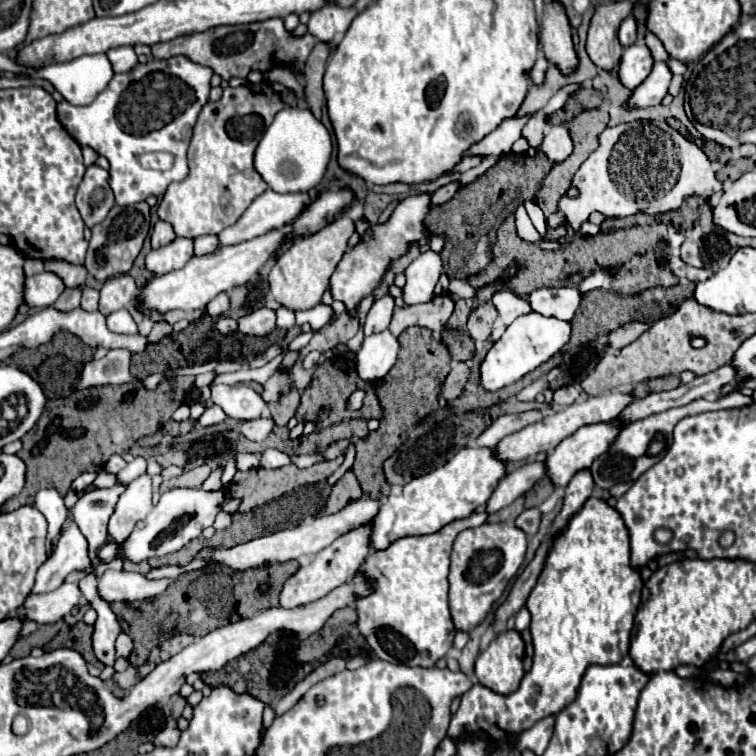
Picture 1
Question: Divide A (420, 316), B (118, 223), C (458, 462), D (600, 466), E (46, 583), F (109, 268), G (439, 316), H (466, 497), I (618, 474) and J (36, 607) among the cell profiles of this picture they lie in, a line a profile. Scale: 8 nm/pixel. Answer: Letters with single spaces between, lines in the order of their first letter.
A G
B F
C H
D I
E
J

